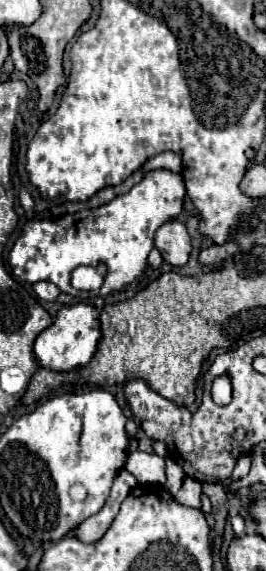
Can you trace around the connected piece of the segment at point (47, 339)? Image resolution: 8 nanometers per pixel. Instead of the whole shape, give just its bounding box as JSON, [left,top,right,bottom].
[33,303,101,371]

